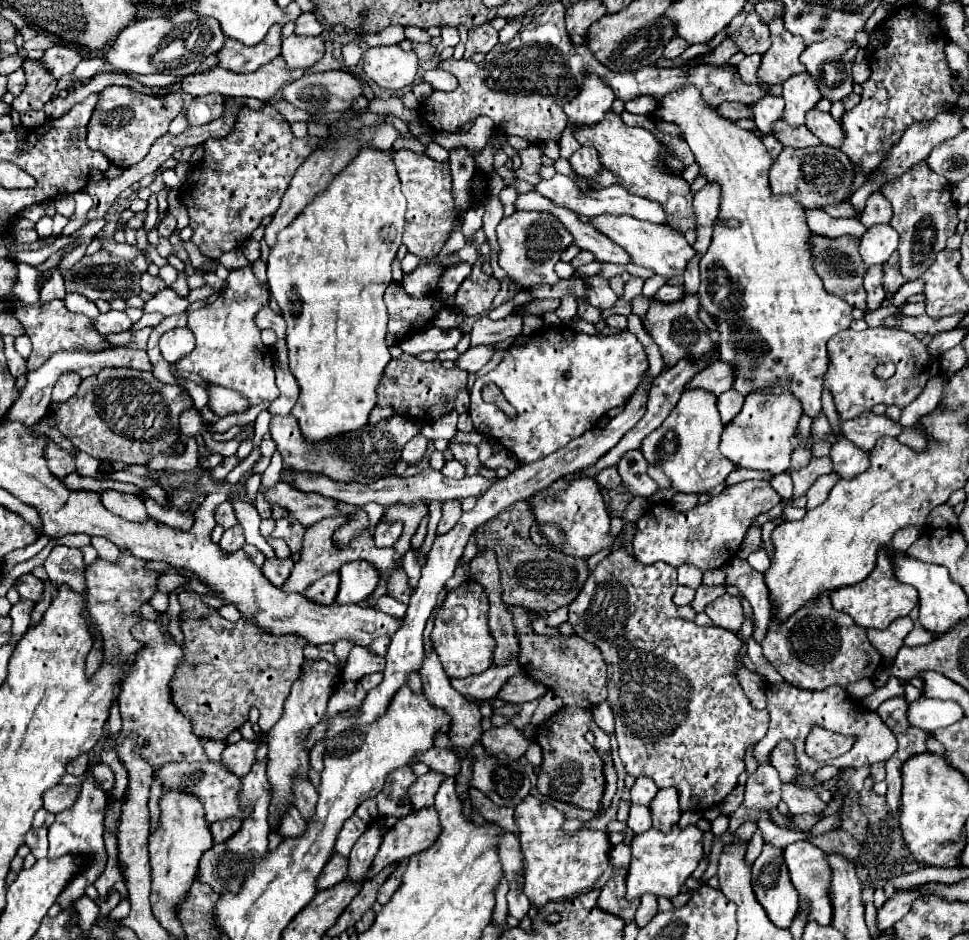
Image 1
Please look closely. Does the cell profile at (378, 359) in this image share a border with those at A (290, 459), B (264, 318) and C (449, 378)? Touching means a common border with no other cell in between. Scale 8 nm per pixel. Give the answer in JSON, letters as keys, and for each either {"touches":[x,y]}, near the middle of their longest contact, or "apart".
{"A":{"touches":[323,439]},"B":{"touches":[285,324]},"C":{"touches":[379,382]}}

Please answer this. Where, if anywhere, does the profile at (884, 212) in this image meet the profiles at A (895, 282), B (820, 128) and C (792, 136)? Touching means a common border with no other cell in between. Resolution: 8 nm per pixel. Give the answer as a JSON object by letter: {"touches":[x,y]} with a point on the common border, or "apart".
{"A":"apart","B":"apart","C":"apart"}

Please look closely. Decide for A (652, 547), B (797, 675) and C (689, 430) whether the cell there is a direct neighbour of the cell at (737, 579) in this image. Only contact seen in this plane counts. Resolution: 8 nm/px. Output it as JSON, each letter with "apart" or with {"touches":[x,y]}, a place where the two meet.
{"A":{"touches":[728,562]},"B":{"touches":[766,628]},"C":"apart"}

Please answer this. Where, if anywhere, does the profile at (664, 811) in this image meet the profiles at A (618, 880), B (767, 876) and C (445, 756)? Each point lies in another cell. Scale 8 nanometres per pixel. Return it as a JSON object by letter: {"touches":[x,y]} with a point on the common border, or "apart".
{"A":"apart","B":"apart","C":"apart"}

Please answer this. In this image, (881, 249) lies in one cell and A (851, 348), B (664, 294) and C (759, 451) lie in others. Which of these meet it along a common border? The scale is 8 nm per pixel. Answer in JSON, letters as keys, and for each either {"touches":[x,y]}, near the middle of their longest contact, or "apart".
{"A":"apart","B":"apart","C":"apart"}

